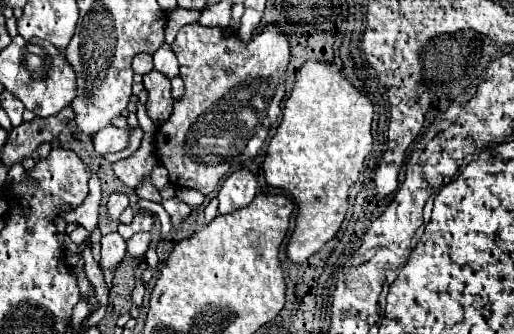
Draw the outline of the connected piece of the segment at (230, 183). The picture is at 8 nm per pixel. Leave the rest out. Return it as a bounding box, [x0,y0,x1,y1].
[217,170,257,214]

